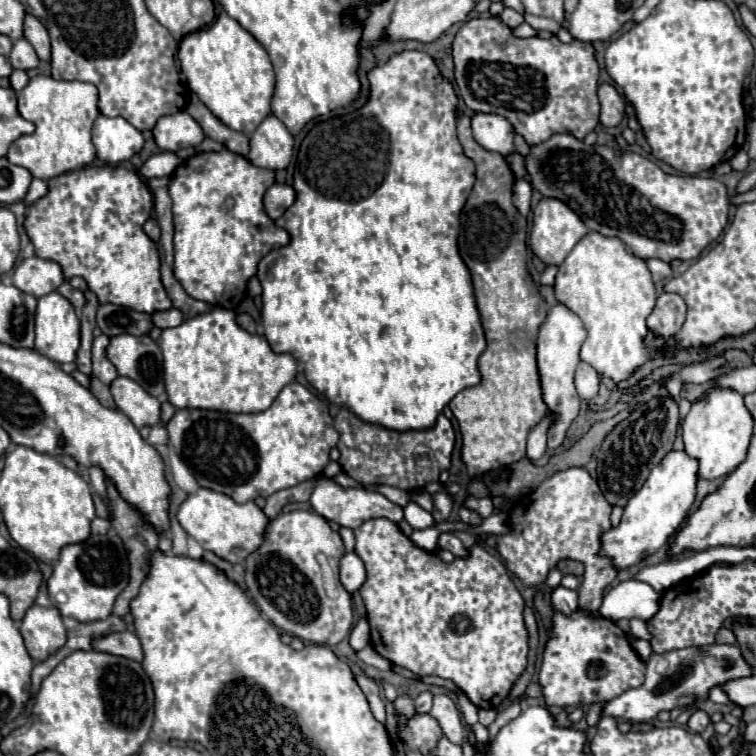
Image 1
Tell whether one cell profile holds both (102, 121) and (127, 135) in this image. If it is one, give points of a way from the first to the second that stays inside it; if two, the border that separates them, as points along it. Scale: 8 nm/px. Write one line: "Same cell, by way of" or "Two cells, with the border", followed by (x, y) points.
Same cell, by way of (120, 133)

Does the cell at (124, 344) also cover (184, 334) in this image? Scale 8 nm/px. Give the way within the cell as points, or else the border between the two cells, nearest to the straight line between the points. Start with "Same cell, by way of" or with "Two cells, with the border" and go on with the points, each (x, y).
Two cells, with the border (158, 342), (163, 354), (163, 379), (166, 391), (164, 397)

